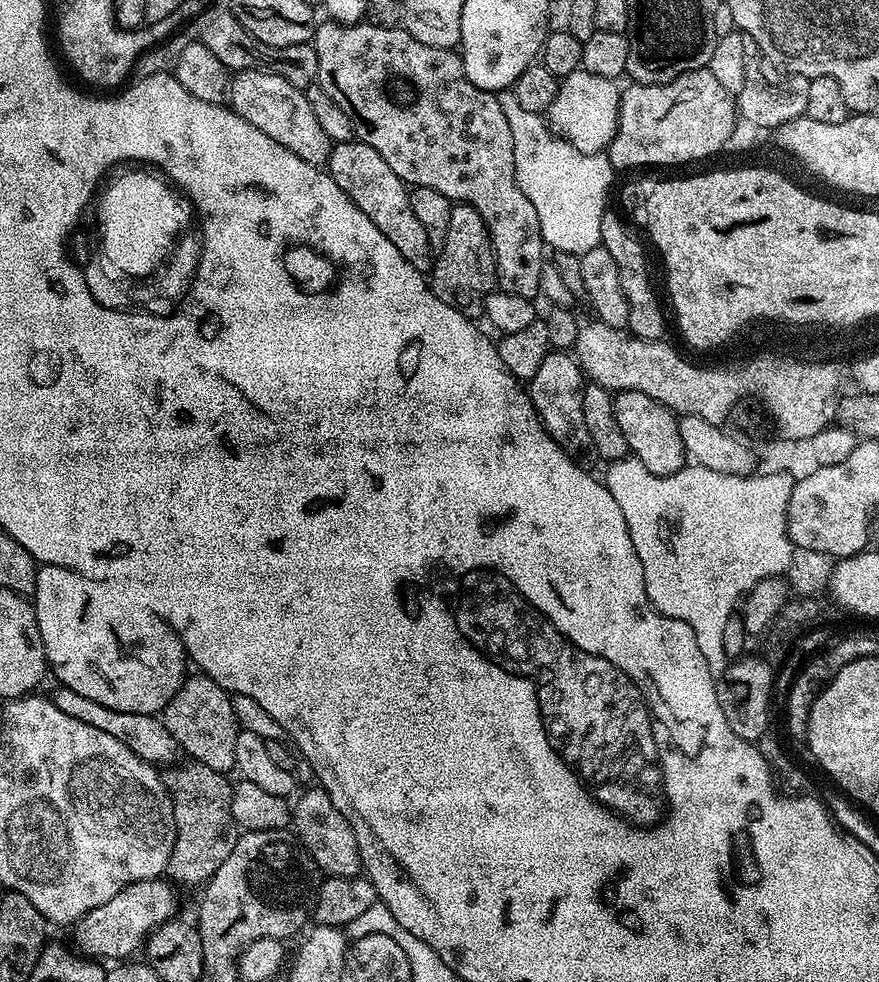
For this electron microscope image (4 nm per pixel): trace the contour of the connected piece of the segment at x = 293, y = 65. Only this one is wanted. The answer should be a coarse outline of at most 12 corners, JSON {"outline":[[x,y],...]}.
{"outline":[[231,11],[207,17],[199,43],[233,73],[267,68],[316,84],[311,43],[266,46]]}

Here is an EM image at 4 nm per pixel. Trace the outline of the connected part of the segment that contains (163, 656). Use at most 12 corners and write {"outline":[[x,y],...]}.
{"outline":[[36,570],[51,675],[155,716],[184,685],[180,635],[111,584]]}

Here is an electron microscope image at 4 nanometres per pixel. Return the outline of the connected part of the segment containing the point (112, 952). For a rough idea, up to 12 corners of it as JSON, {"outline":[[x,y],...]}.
{"outline":[[134,882],[76,921],[75,947],[120,962],[173,919],[173,885]]}

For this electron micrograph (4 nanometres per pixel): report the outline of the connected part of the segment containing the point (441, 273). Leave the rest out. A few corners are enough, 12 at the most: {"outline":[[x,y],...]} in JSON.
{"outline":[[453,203],[430,287],[469,318],[497,291],[492,239]]}

